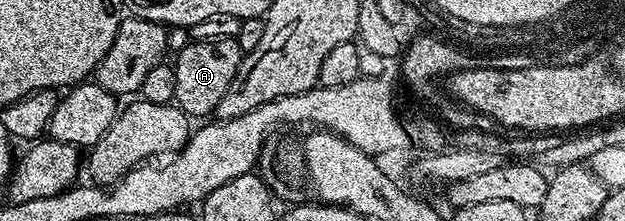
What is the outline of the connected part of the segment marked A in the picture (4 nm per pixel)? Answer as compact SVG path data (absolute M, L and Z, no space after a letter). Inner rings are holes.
M220 36L215 40L187 43L187 46L173 58L177 75L174 104L192 119L210 118L221 103L221 99L225 99L225 91L229 91L229 83L233 83L244 56L238 40L233 37Z

